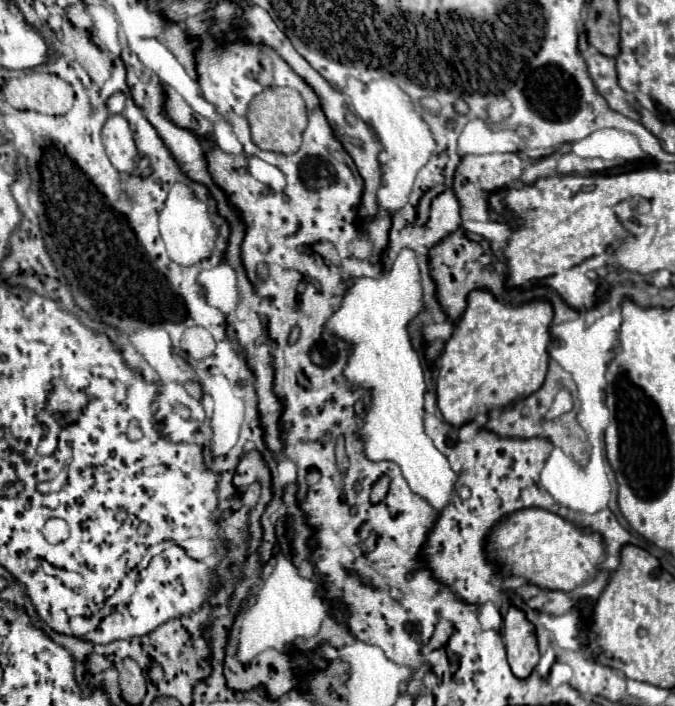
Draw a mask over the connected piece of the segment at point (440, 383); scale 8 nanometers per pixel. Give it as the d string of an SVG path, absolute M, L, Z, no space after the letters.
M485 288L471 292L469 308L465 310L465 316L459 318L455 332L441 354L441 370L437 374L437 406L443 418L453 428L459 428L461 424L467 424L481 412L489 412L497 406L509 406L517 402L521 396L529 396L537 388L541 388L549 362L547 344L551 340L551 322L553 304L547 298L533 298L529 302L517 304L515 308L509 308L505 302L497 300L497 296L493 296L493 292Z

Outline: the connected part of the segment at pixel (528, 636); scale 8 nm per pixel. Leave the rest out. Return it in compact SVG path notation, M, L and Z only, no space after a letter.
M509 602L509 610L503 620L503 640L507 648L507 660L517 678L529 676L539 662L539 648L535 636L535 624L527 620L523 608Z

